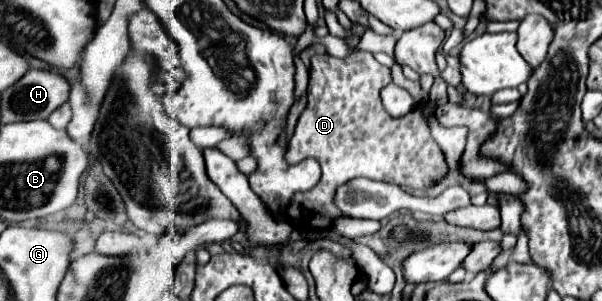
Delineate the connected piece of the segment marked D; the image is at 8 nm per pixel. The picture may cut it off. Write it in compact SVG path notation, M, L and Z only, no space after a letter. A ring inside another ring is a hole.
M355 52L347 58L333 58L329 54L315 54L311 58L307 108L297 120L295 134L285 150L285 160L293 164L315 158L323 174L313 190L291 198L287 208L281 210L289 224L301 230L331 228L335 220L345 216L335 206L337 188L359 176L415 190L425 190L445 178L447 164L441 148L431 138L429 114L421 106L401 118L387 114L379 90L389 82L391 70L381 66L371 52ZM297 210L307 214L299 214L297 218Z

